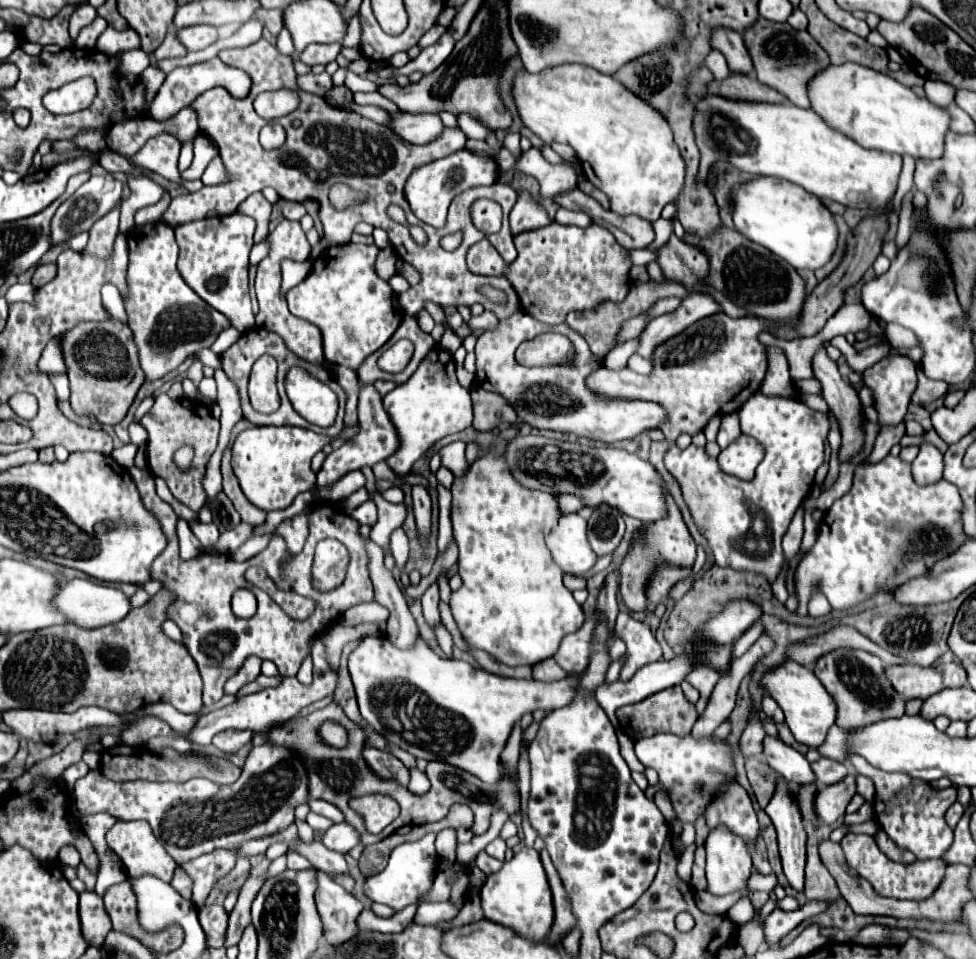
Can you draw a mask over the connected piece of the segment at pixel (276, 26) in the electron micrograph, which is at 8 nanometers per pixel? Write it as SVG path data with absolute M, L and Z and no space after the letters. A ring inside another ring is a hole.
M269 9L269 11L263 11L263 25L269 29L269 33L273 37L279 35L281 27L283 27L283 21L281 21L281 9Z

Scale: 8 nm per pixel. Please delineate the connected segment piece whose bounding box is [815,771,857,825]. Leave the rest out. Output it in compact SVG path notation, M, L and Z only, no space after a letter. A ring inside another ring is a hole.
M851 771L839 783L819 789L819 793L815 797L815 811L823 823L827 823L827 825L837 823L845 815L847 805L851 803L853 795L857 793L855 777L857 777L857 773Z

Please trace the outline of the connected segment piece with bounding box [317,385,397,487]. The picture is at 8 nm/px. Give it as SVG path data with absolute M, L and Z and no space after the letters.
M365 385L365 387L361 387L361 393L359 393L359 433L325 457L323 467L317 473L317 483L321 487L325 487L325 485L341 479L349 471L361 469L365 465L373 467L375 463L393 455L393 451L397 451L397 431L393 431L393 423L383 409L381 395L377 393L377 389L373 385Z

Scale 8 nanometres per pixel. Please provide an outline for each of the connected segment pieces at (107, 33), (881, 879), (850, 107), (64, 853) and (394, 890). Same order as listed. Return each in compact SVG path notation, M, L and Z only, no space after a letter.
M108 26L99 36L96 43L97 50L109 55L117 55L127 49L141 49L141 37L130 27L118 31Z
M847 833L841 841L841 847L843 847L843 853L847 857L847 863L863 877L867 879L873 889L883 895L883 897L895 897L895 899L913 899L913 901L923 901L927 899L935 889L937 885L941 883L943 879L943 873L945 873L945 863L941 859L927 859L927 861L913 861L911 865L903 865L903 863L895 863L891 859L887 859L875 839L871 835L857 835L857 833Z
M857 63L827 65L809 79L807 95L811 111L815 111L831 129L847 135L865 149L881 149L899 155L907 153L915 159L941 157L943 139L949 131L947 111L917 97L891 75L877 73Z
M63 847L61 853L59 853L59 861L63 865L69 865L69 867L77 867L81 861L79 861L79 855L75 853L73 847Z
M427 833L419 841L407 841L407 843L397 845L391 851L387 867L381 873L365 879L365 897L391 907L393 911L401 911L407 905L419 903L419 899L431 891L433 879L437 873L439 857L437 857L433 843L435 843L435 833Z

